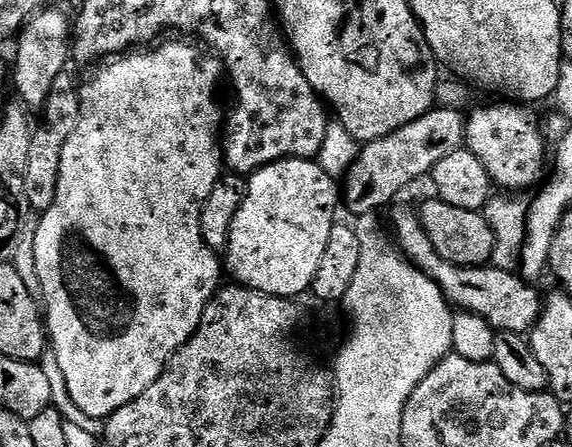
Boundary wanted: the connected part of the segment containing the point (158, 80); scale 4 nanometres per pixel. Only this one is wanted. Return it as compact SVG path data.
M162 41L148 52L129 52L114 57L102 65L105 67L86 86L84 83L80 87L81 119L79 124L75 124L75 132L71 132L71 140L63 144L55 204L44 210L40 215L41 223L38 226L36 223L31 234L35 248L35 268L43 284L43 317L51 339L51 354L57 357L57 366L61 369L61 378L65 381L65 390L70 400L89 418L110 418L116 410L123 408L123 404L131 404L131 400L155 384L155 380L169 365L173 353L197 330L207 304L223 282L222 259L221 262L217 259L220 257L209 249L201 235L201 209L207 196L211 196L213 185L223 177L223 142L220 137L217 139L217 133L220 135L223 130L223 114L221 118L221 110L216 102L217 85L221 78L223 82L223 63L216 53L200 45L192 46L189 43L192 41L181 41L185 42Z

